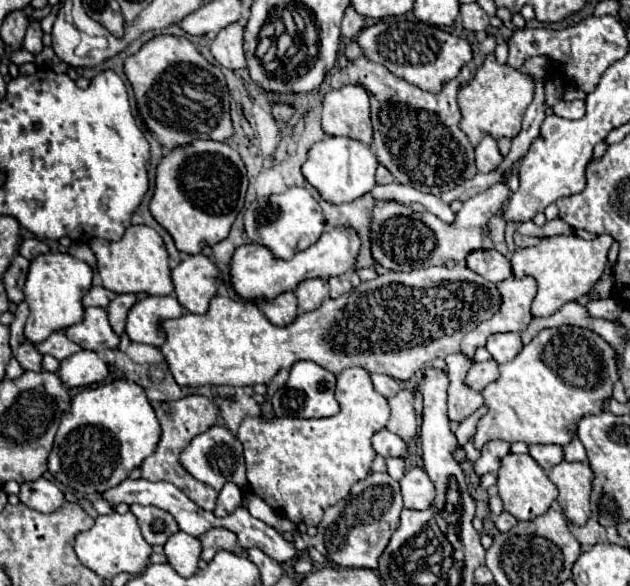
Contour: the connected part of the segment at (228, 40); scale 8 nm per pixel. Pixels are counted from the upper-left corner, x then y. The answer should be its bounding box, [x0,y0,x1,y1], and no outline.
[211,23,243,69]

